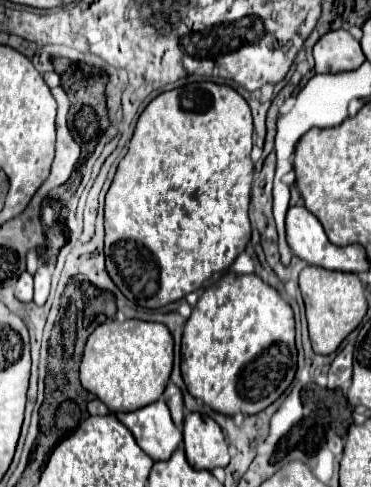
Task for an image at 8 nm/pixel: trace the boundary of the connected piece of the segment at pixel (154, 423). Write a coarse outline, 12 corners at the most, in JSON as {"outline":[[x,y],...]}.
{"outline":[[157,400],[117,418],[155,462],[181,444],[169,408]]}

